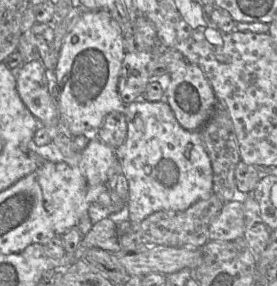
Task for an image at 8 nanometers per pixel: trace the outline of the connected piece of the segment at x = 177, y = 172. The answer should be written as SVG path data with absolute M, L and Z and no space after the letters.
M138 99L134 102L125 104L124 113L127 122L127 136L122 145L115 149L117 159L122 167L123 174L127 179L129 186L128 205L124 207L124 214L116 216L116 224L118 220L129 220L132 223L140 223L142 220L158 211L184 211L193 203L201 199L207 199L213 194L213 172L210 159L206 153L202 137L199 131L188 131L184 129L176 120L175 115L166 100L149 102Z

